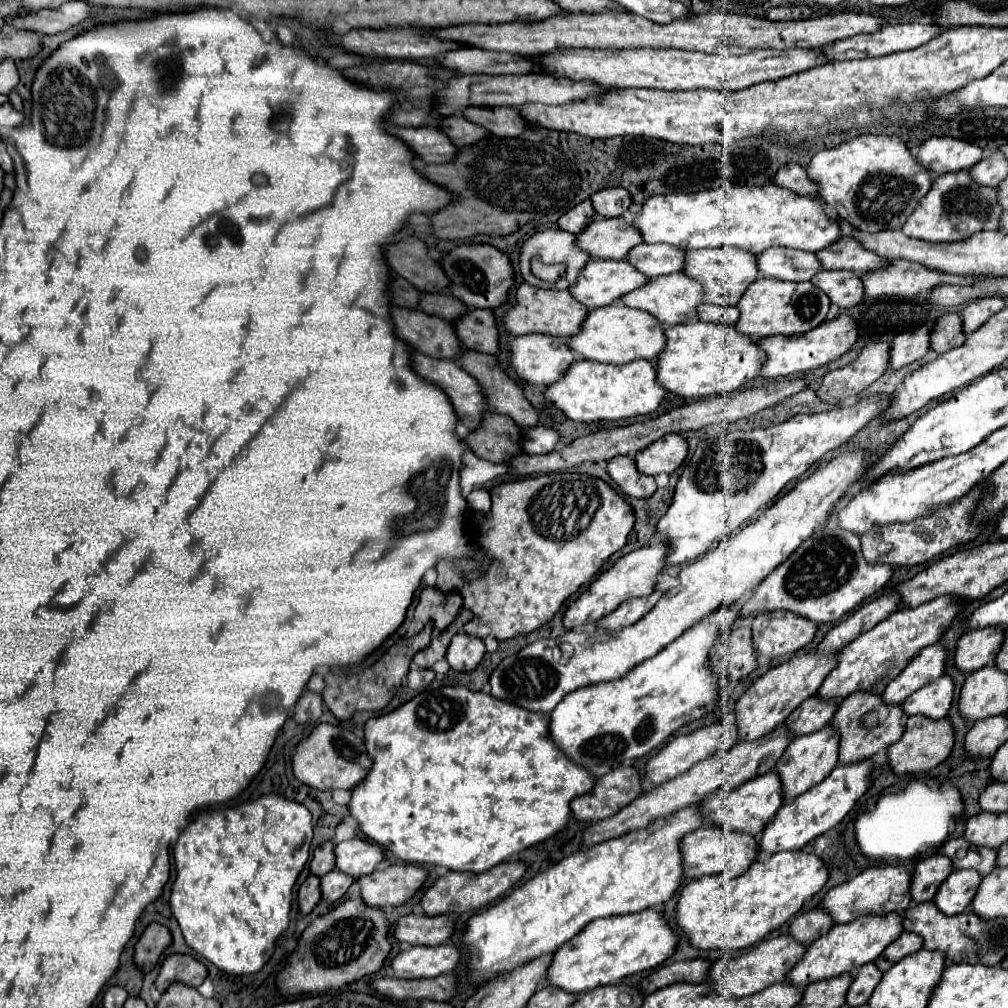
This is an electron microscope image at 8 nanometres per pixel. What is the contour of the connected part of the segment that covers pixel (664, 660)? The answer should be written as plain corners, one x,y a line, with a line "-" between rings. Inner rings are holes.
720,608
688,628
662,652
632,668
624,678
570,692
550,714
550,734
558,748
586,768
602,764
602,758
608,764
618,762
618,748
620,760
642,758
666,744
678,728
708,714
720,698
720,676
710,670
708,658
722,644
720,636
730,634
738,618
738,610

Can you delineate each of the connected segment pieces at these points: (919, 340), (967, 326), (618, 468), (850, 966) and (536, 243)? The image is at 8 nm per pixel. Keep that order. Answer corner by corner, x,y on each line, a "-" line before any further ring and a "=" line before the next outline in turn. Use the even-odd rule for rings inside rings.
932,322
914,330
900,332
890,344
888,370
900,370
906,364
922,360
922,356
930,348
930,330
932,330
=
988,296
966,304
964,310
960,312
964,334
972,334
974,330
978,330
990,316
994,316
1002,308
1004,308
1004,300
998,296
=
618,456
608,462
610,478
620,486
626,496
632,498
650,498
656,492
656,482
650,476
644,476
636,470
636,464
628,456
=
890,912
886,916
862,916
858,920
852,920
850,924
836,924
826,936
822,936
820,940
812,942
808,946
808,952
804,954
804,958
788,972
788,980
796,986
808,986
812,980
826,980
826,978
834,978
840,976
844,972
858,972
860,966
874,962
888,944
892,944
900,934
904,932
902,928
902,914
900,912
=
544,230
544,232
536,232
530,240
524,242
522,252
520,252
520,274
532,286
564,290
564,288
570,288
572,284
576,284
576,280
588,260
590,260
590,254
582,252
582,248
576,246
576,234
570,234
564,230
-
532,262
546,266
546,270
550,270
550,276
540,278
532,270

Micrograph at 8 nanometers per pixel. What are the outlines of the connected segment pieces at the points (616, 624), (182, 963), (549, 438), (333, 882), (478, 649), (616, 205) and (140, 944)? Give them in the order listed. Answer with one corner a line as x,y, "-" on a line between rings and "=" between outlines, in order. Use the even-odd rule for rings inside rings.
654,590
650,596
646,598
630,598
626,602
622,602
614,612
610,612
608,616
604,616
596,626
604,628
604,630
612,630
618,632
634,622
638,622
646,612
650,612
654,608
654,604
660,600
662,592
=
172,954
164,960
164,964
160,968
160,974
156,978
156,988
160,994
166,992
166,988
174,982
182,982
186,986
198,988
206,976
208,976
208,972
202,962
194,960
192,956
=
536,426
522,432
522,450
526,454
548,454
560,446
560,434
554,428
=
332,870
330,874
322,876
322,898
326,898
330,904
334,904
348,892
348,888
354,882
356,880
352,876
346,876
344,872
=
464,632
456,634
448,646
446,660
456,672
472,672
484,656
484,642
480,638
472,638
=
606,188
602,192
596,192
592,196
592,202
598,216
614,218
622,216
628,210
628,206
632,204
632,196
624,188
=
150,924
146,932
136,942
136,954
134,960
142,972
150,972
160,956
164,954
166,946
172,942
172,934
162,924

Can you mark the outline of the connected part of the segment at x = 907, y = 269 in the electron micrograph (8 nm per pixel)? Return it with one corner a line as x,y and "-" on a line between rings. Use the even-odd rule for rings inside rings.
894,260
888,268
868,272
862,276
866,296
904,296
912,298
920,292
928,292
938,284
974,284
986,276
954,276
948,272
938,272
922,264
908,260

